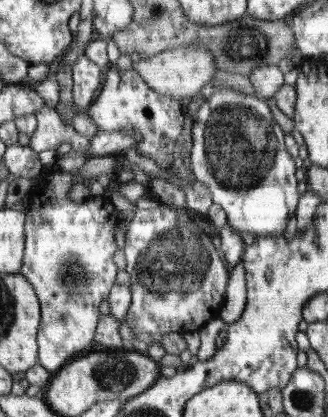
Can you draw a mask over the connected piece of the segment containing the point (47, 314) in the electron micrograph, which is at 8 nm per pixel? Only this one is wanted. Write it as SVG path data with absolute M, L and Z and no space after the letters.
M68 167L63 169L60 173L41 173L41 176L45 178L42 183L35 185L31 191L30 204L24 213L26 214L26 219L24 220L24 257L22 260L22 265L20 268L20 273L32 284L35 294L38 296L40 302L40 323L38 326L38 364L43 366L47 371L51 372L53 375L57 374L60 369L65 367L71 360L75 360L78 357L78 352L87 352L93 342L95 342L94 336L96 333L96 328L102 315L99 312L99 306L103 300L108 300L108 295L112 286L116 283L115 277L117 276L117 267L113 261L113 254L117 252L117 244L115 243L115 230L118 229L118 223L120 222L119 211L111 206L111 201L109 202L109 210L104 208L100 202L100 198L89 196L85 201L81 203L75 203L69 199L67 196L71 187L78 182L73 171L70 171Z

